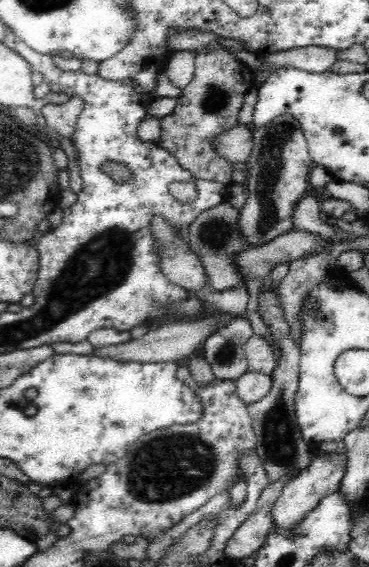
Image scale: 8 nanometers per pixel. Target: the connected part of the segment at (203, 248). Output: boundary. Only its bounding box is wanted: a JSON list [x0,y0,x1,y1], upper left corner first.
[188,202,248,291]

